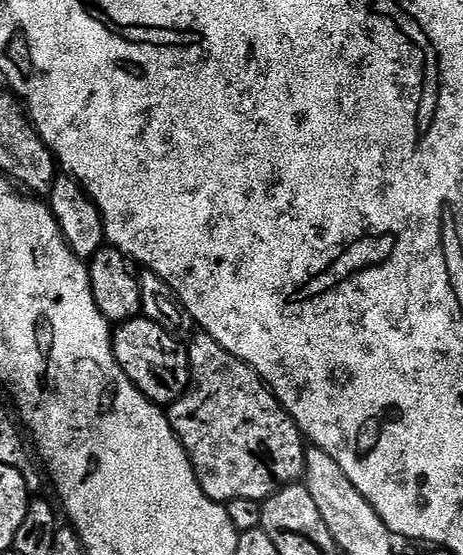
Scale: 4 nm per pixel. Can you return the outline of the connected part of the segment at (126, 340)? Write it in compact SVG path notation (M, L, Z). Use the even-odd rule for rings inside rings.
M137 317L117 326L112 333L112 348L122 373L130 377L132 384L152 403L171 405L188 389L192 370L188 367L188 352L181 340L170 337L162 325L154 325L149 319Z

